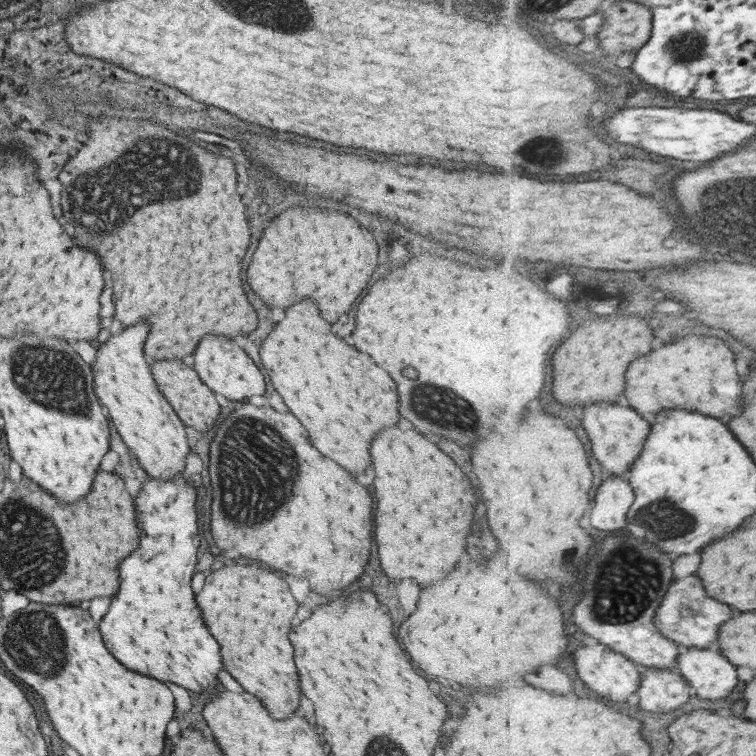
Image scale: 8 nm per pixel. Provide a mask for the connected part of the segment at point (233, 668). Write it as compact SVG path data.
M218 562L214 572L206 578L202 592L196 594L196 602L202 610L202 616L204 616L204 622L210 630L210 634L220 644L224 666L226 666L228 674L234 676L234 680L246 692L260 698L262 704L270 710L272 718L284 720L296 712L298 702L300 702L298 674L296 674L296 666L292 660L294 648L288 640L288 632L292 628L292 618L296 616L298 604L296 604L294 596L290 594L288 584L280 576L282 574L268 572L266 566L258 566L258 562L244 562L244 564L234 562L234 566L222 566Z

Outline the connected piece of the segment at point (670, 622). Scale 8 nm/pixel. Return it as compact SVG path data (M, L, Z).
M696 574L675 579L661 608L658 609L656 623L668 638L672 638L684 646L713 648L715 646L719 647L720 628L728 620L732 620L734 616L736 616L736 612L728 604L718 602L716 598L708 596L702 578Z

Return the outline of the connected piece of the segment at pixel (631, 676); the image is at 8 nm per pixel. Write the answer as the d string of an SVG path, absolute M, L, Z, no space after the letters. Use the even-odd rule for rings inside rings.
M596 642L590 644L582 650L576 652L576 664L578 664L578 672L586 682L592 694L595 694L605 701L614 704L614 702L627 702L632 698L632 694L636 694L641 689L643 683L642 668L640 664L628 658L621 651L616 651L613 647L605 643Z

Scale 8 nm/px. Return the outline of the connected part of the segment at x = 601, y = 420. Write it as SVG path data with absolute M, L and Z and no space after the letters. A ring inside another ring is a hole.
M600 404L588 406L586 410L586 430L592 440L596 458L602 463L606 472L614 477L627 476L636 461L642 456L646 443L652 432L652 424L635 408L626 408L626 404Z

